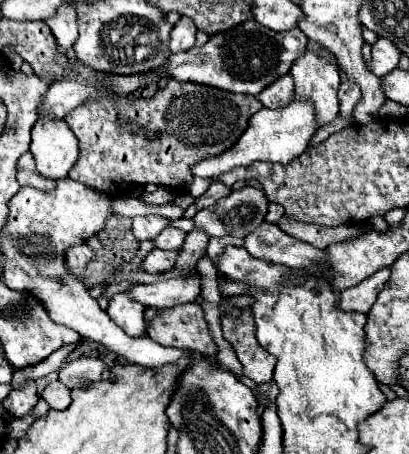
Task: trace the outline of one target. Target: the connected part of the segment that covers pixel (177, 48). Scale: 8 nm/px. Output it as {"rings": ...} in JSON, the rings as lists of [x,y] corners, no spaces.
{"rings":[[[181,16],[181,20],[171,30],[171,52],[183,52],[195,44],[195,24],[189,16]]]}

